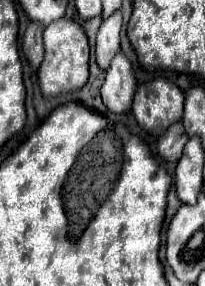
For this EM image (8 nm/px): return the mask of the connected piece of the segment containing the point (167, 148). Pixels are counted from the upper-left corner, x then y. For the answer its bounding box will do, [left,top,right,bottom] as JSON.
[158,121,188,161]

